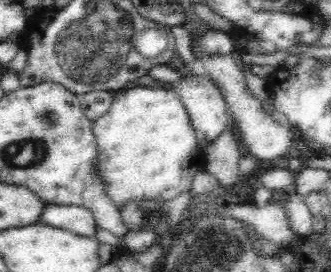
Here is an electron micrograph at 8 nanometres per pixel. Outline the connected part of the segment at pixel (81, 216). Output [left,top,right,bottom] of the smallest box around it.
[40,203,96,237]

